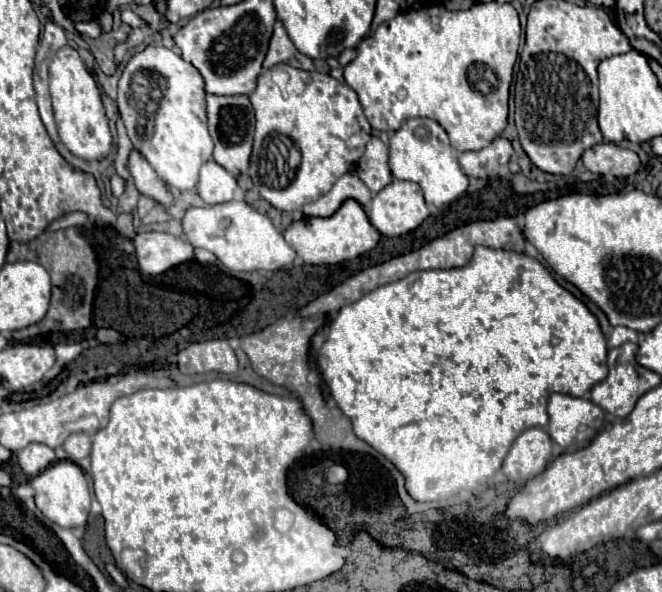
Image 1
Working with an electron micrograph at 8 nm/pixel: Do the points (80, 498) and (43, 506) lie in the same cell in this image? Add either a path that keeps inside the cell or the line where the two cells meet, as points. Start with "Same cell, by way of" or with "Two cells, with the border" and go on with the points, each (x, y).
Same cell, by way of (69, 515)

